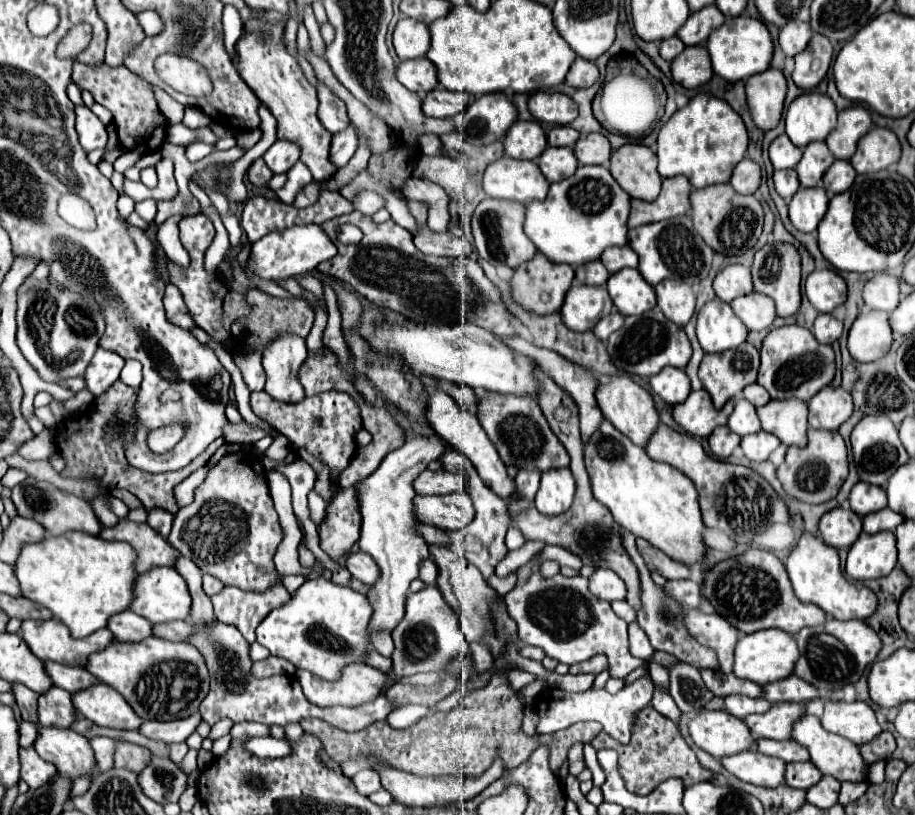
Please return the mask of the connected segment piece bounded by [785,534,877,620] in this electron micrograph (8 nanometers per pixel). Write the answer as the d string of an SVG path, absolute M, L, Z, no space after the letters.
M803 534L799 544L791 550L785 562L787 574L793 582L793 590L801 602L823 608L837 620L865 620L877 610L877 596L871 588L847 582L839 568L839 554L833 546L827 546L813 534Z

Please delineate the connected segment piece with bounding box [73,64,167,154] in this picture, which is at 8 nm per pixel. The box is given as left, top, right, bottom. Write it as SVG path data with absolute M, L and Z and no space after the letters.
M75 64L73 66L73 82L79 88L89 90L93 94L95 102L105 106L113 114L117 134L121 140L119 144L125 150L137 150L141 154L151 154L151 152L161 150L167 124L165 124L165 116L159 112L157 100L151 92L151 84L147 80L139 78L127 66L111 68L107 64L101 64L101 66L91 68L85 64Z

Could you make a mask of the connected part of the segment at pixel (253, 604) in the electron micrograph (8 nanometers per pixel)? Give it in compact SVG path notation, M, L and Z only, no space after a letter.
M277 584L267 592L245 592L227 586L217 596L213 596L211 602L219 622L233 624L247 642L255 642L255 628L259 622L263 622L269 610L275 610L289 598L291 596L283 584Z

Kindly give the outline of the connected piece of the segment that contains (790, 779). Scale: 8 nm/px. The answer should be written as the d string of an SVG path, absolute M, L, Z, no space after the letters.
M807 760L807 762L793 762L787 764L787 772L785 772L785 780L789 786L793 788L811 788L813 784L817 784L823 778L823 774Z

